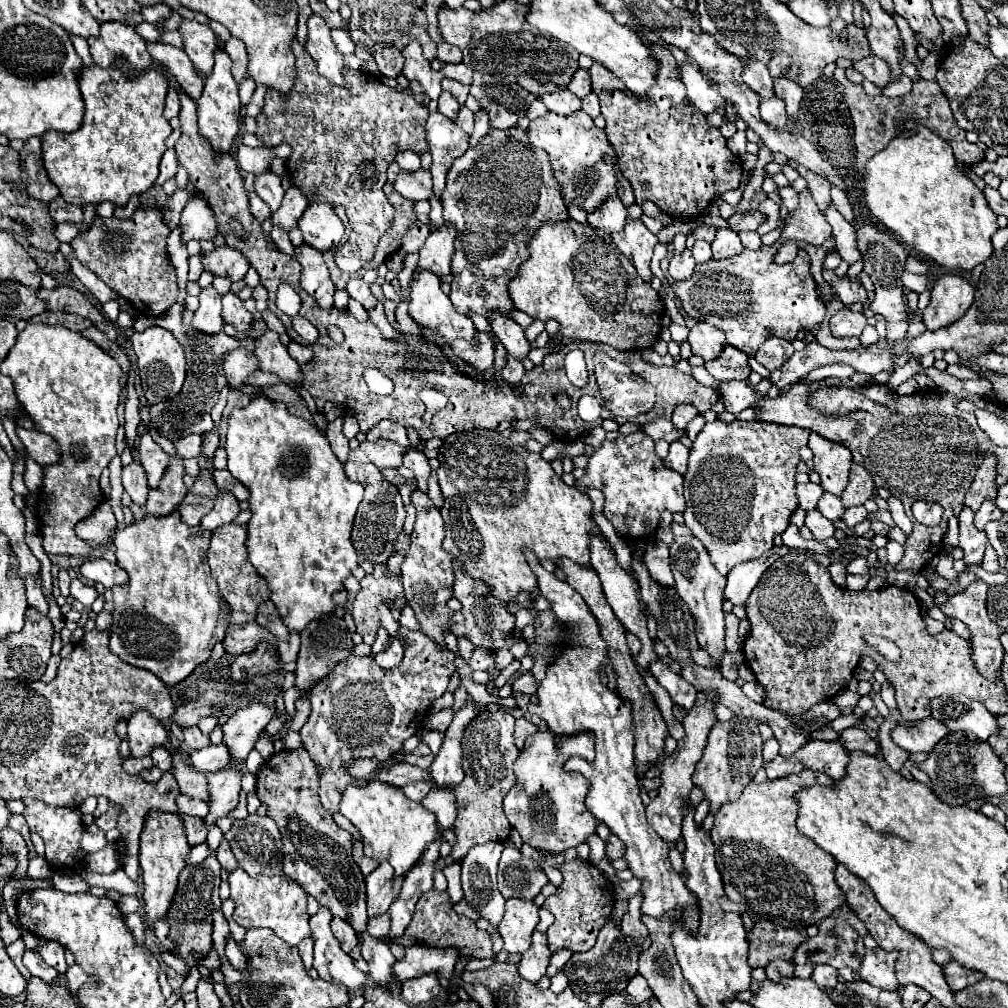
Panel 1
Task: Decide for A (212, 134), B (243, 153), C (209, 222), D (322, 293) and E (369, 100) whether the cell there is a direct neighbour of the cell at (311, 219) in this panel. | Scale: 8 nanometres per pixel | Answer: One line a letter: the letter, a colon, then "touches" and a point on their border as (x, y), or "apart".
A: apart
B: apart
C: apart
D: touches (313, 247)
E: touches (323, 202)

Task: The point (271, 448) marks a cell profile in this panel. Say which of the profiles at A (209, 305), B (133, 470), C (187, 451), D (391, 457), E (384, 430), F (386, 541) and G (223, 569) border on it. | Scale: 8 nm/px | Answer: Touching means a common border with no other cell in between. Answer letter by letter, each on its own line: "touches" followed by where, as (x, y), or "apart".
A: apart
B: apart
C: apart
D: apart
E: apart
F: touches (356, 510)
G: touches (253, 565)

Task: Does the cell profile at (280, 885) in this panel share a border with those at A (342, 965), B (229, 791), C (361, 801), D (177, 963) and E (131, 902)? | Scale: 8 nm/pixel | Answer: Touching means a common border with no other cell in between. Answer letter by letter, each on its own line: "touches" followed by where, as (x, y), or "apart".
A: touches (309, 927)
B: apart
C: apart
D: apart
E: apart

